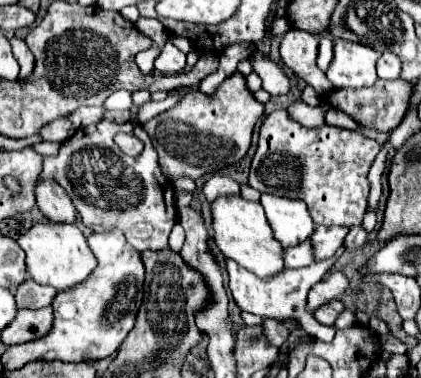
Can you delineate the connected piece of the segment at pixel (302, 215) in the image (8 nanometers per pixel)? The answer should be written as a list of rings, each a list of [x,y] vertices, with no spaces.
[[[262,193],[260,203],[266,211],[274,237],[280,241],[282,247],[298,245],[298,243],[306,241],[310,237],[310,233],[314,231],[312,219],[302,201]]]

